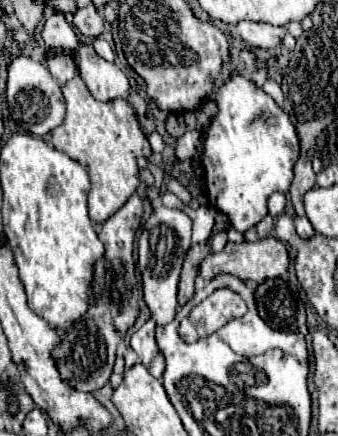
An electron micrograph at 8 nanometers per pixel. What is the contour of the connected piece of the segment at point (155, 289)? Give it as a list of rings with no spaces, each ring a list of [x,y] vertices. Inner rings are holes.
[[[156,206],[148,222],[144,224],[144,230],[138,240],[138,268],[142,274],[142,292],[144,302],[150,308],[152,318],[158,326],[168,324],[174,320],[178,310],[178,278],[180,268],[184,262],[184,256],[190,248],[190,236],[192,236],[192,220],[182,210],[172,210],[166,206]]]

